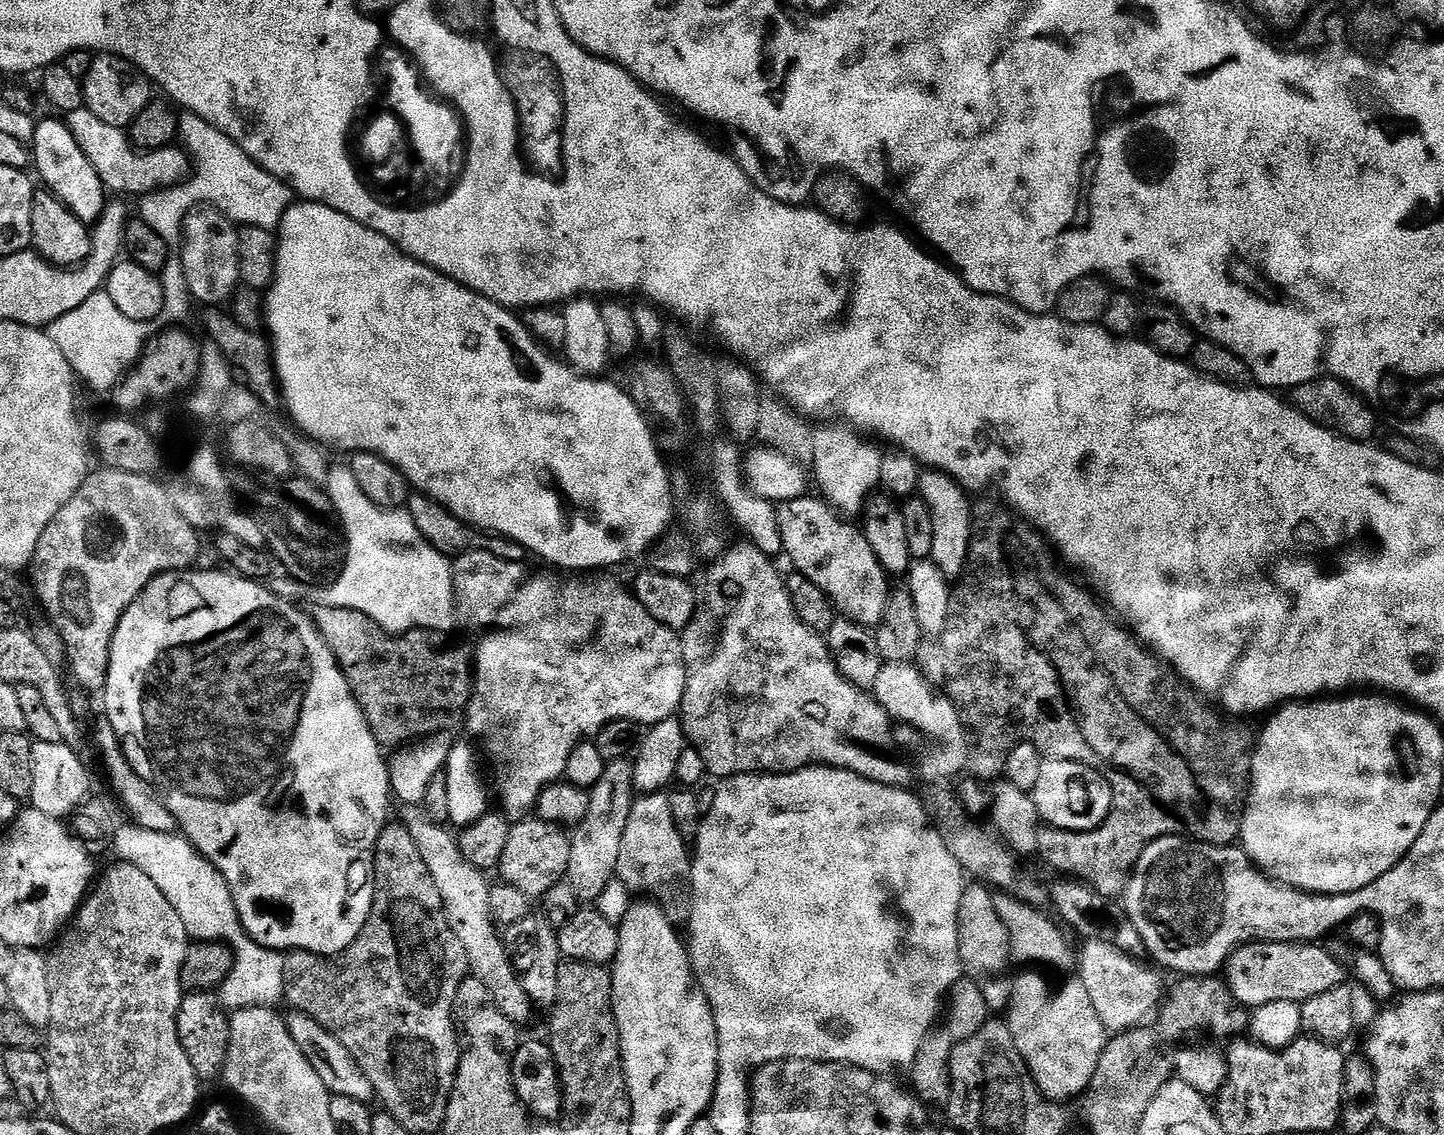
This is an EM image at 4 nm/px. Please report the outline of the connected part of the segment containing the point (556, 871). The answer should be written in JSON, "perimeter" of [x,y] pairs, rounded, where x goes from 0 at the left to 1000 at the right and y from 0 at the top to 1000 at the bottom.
{"perimeter":[[[373,721],[358,722],[353,731],[353,742],[350,744],[350,750],[348,752],[346,774],[361,784],[361,788],[367,791],[376,791],[381,781],[389,778],[393,773],[395,745],[395,736],[389,727]]]}

